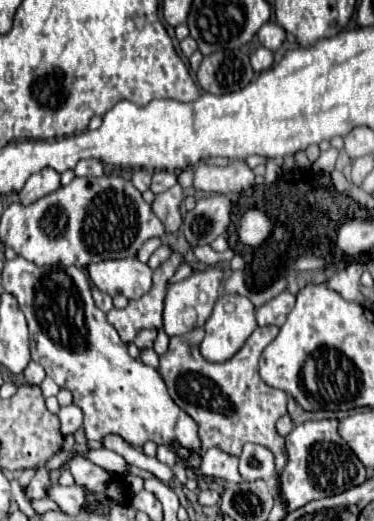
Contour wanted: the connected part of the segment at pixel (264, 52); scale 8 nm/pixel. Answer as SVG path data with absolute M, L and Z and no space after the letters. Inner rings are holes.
M265 46L257 48L255 54L251 56L251 64L253 64L255 72L263 72L263 70L271 68L271 64L273 64L273 52L269 48L265 48Z

